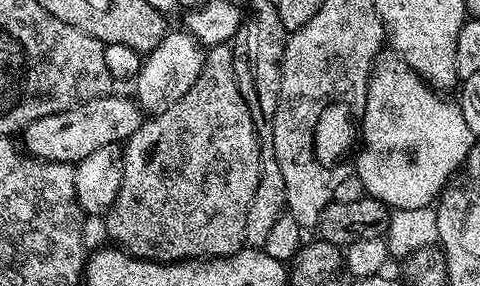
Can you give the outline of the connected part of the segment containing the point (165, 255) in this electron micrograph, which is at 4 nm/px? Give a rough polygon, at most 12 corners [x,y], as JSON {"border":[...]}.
{"border":[[233,46],[125,140],[107,236],[241,251],[262,147]]}

